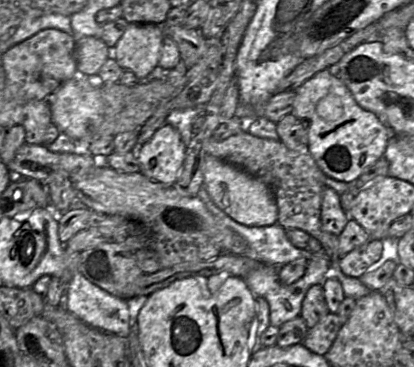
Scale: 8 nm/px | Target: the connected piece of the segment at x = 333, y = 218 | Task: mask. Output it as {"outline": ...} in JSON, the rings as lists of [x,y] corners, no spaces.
{"outline":[[[327,175],[325,184],[321,204],[321,223],[325,231],[338,237],[351,219],[341,206],[340,195],[350,190],[353,184],[335,180]]]}

